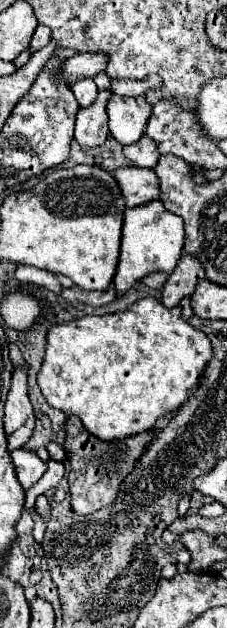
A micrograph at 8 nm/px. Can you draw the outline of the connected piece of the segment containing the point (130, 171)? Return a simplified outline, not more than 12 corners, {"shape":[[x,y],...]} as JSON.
{"shape":[[137,166],[113,170],[125,206],[133,208],[159,196],[153,170]]}

